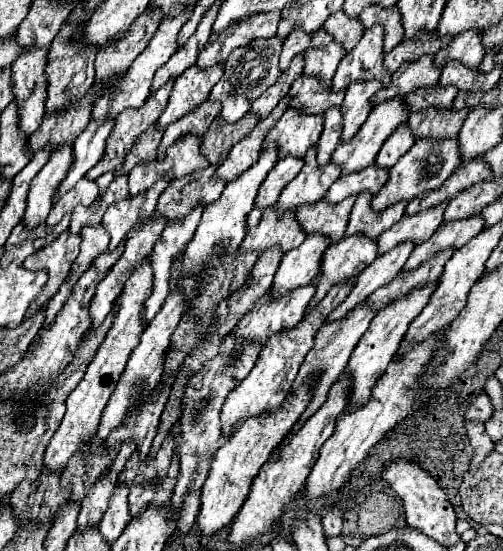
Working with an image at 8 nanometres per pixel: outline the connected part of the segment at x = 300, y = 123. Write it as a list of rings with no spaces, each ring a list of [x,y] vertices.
[[[287,109],[277,125],[267,133],[265,147],[269,143],[277,143],[279,159],[297,157],[305,159],[309,147],[319,141],[323,131],[323,115],[303,115],[295,109]]]

